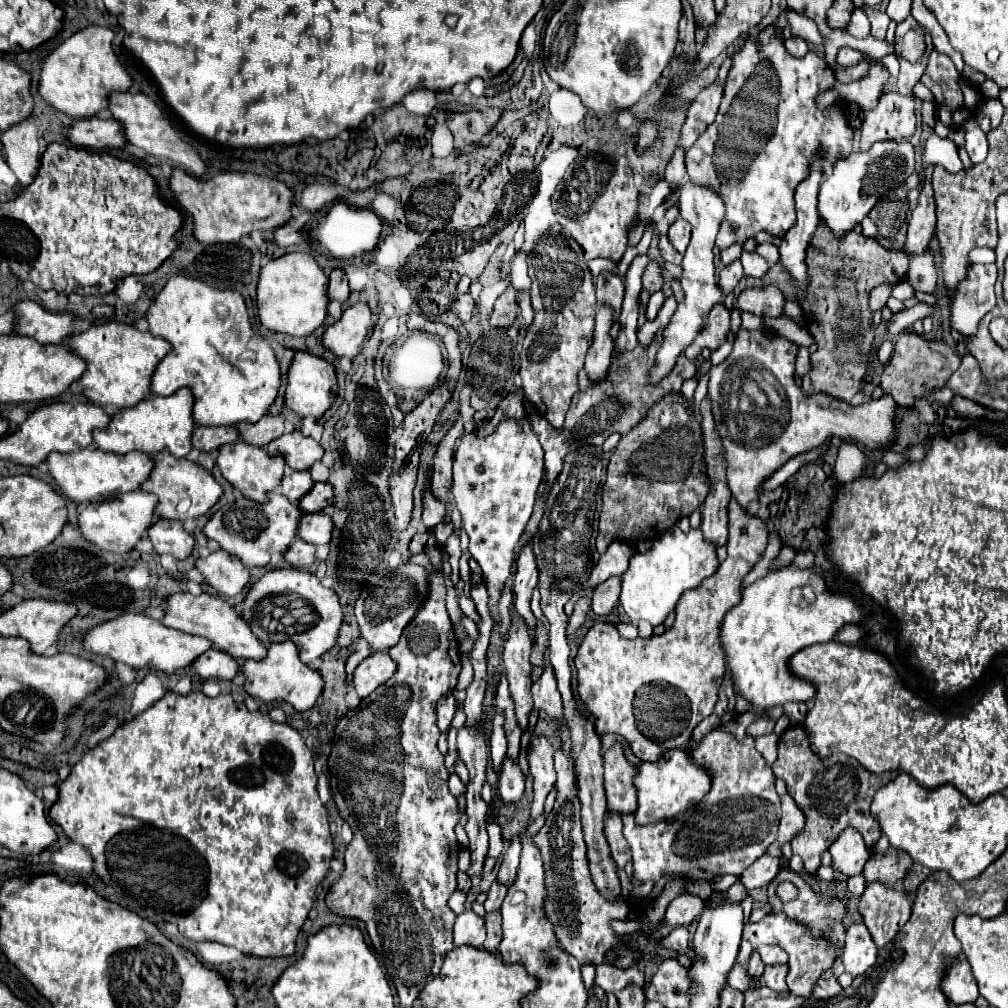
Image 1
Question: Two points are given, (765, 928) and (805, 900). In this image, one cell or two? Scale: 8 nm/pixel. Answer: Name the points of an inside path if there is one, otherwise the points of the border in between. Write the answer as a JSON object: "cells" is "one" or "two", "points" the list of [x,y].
{"cells":"two","points":[[769,910],[771,912],[784,912],[790,919],[800,920],[800,923],[807,924],[807,928],[811,932],[819,936],[825,936],[837,945]]}

